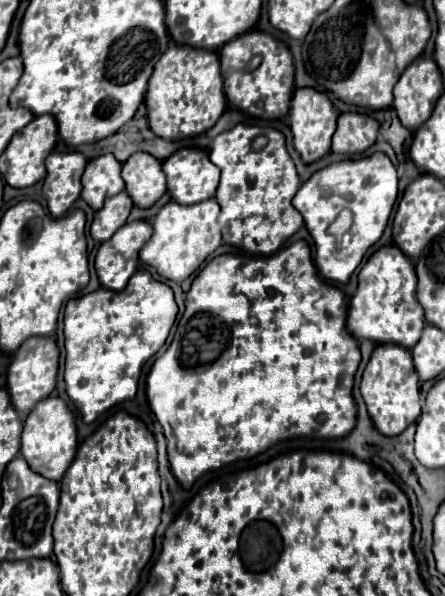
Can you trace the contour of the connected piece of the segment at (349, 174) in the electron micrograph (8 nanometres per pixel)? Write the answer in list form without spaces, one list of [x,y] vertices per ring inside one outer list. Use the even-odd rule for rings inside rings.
[[[374,153],[362,159],[346,159],[332,163],[320,171],[316,171],[294,195],[292,205],[304,217],[304,225],[310,231],[316,243],[316,267],[318,271],[338,283],[348,283],[350,275],[362,263],[366,251],[382,237],[388,217],[392,213],[392,205],[398,195],[398,175],[396,167],[384,153]],[[342,209],[350,209],[354,213],[352,227],[344,233],[340,241],[340,249],[332,251],[332,237],[328,235],[328,225],[338,217]]]

